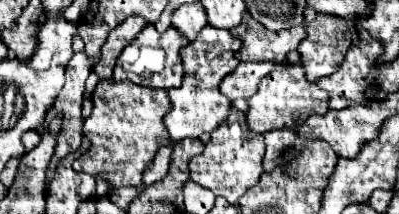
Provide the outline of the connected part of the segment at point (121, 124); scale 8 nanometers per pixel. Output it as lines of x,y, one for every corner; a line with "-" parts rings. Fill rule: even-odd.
99,81
93,91
93,113
85,119
85,139
91,143
89,149
73,161
75,171
89,175
103,173
113,189
143,185
143,171
153,163
159,147
169,143
167,129
163,123
169,111
169,97
165,89
143,87
131,81

